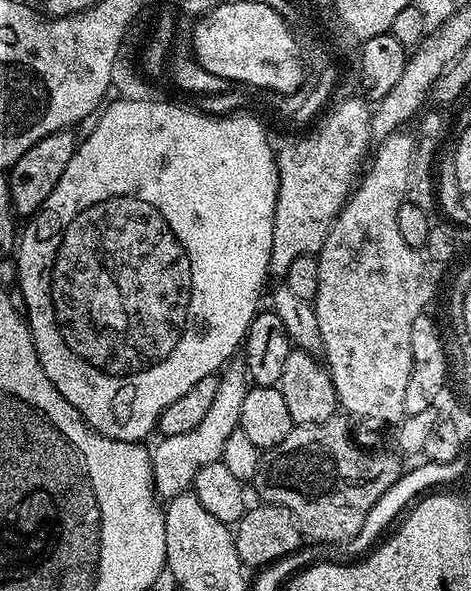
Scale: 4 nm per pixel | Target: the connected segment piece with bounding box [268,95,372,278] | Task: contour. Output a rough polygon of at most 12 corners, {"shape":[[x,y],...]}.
{"shape":[[369,101],[279,145],[268,267],[320,253],[370,152]]}

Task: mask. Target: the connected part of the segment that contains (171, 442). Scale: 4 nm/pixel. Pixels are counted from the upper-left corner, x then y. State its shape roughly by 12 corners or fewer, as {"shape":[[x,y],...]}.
{"shape":[[219,373],[206,418],[151,445],[152,487],[171,498],[191,489],[240,427],[250,381]]}

